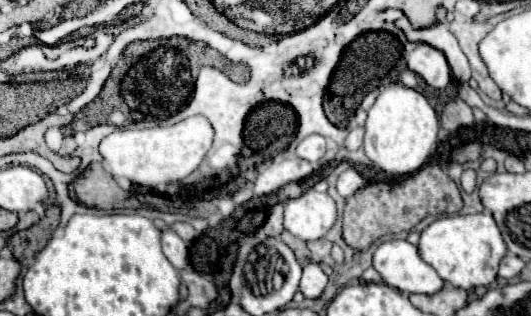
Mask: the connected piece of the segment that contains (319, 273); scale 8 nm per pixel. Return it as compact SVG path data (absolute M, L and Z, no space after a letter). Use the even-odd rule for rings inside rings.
M307 263L303 267L303 277L301 277L299 289L307 299L317 299L323 295L327 281L329 281L327 275L323 273L323 269L317 263Z

